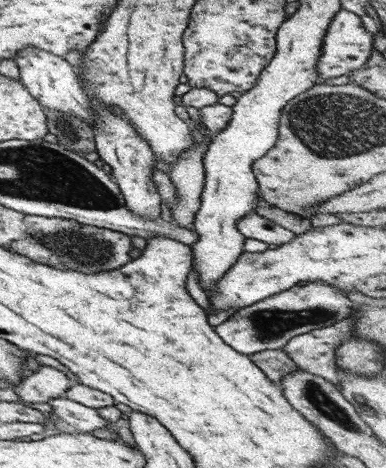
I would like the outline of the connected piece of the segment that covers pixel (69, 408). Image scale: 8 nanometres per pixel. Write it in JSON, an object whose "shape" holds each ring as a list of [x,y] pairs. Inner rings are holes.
{"shape":[[[59,397],[47,403],[52,406],[54,417],[59,417],[64,423],[72,426],[76,433],[91,435],[96,429],[112,428],[114,432],[118,430],[120,423],[111,424],[105,421],[95,409]]]}

